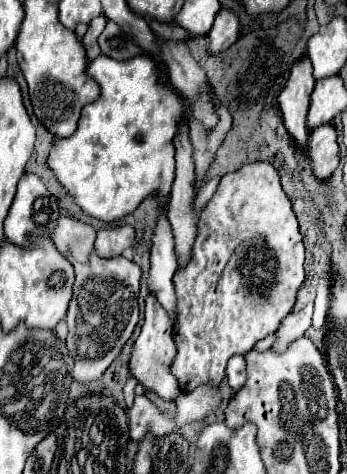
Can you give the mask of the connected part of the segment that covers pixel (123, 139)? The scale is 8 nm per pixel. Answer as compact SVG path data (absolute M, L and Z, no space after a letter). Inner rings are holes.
M98 55L88 63L86 71L98 81L100 97L82 109L74 135L54 139L48 167L86 215L102 221L116 221L130 215L150 193L160 193L164 201L168 199L174 179L174 135L182 117L188 117L192 107L178 93L170 91L170 87L158 83L158 67L150 55L136 55L126 61Z

